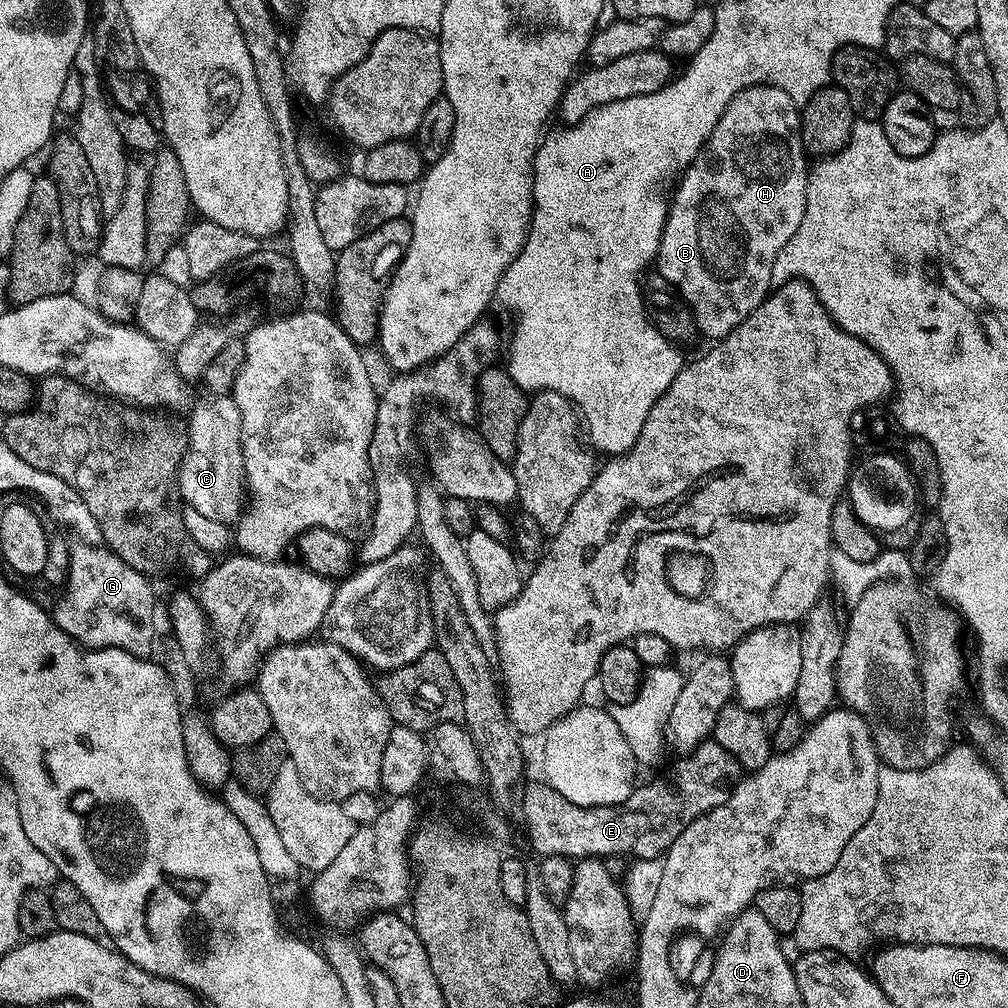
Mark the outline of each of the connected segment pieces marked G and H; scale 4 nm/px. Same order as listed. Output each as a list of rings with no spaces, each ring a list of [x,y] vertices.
[[[76,542],[71,545],[68,582],[62,589],[60,601],[56,604],[54,619],[56,625],[77,645],[86,648],[121,648],[135,656],[151,657],[152,639],[156,636],[156,596],[152,593],[149,577],[126,566],[122,558],[101,547]]]
[[[767,86],[745,88],[728,103],[722,118],[718,118],[718,126],[714,126],[708,139],[710,146],[704,146],[706,154],[702,154],[702,160],[697,160],[698,200],[708,200],[706,208],[702,208],[706,234],[712,234],[708,228],[714,228],[714,224],[718,232],[718,240],[708,242],[712,256],[716,256],[716,280],[714,290],[710,290],[714,294],[700,294],[691,308],[699,335],[709,336],[709,341],[715,342],[730,334],[734,326],[741,324],[770,295],[774,258],[778,258],[778,250],[794,238],[794,230],[802,226],[810,160],[800,137],[800,114],[801,109],[786,90]]]

